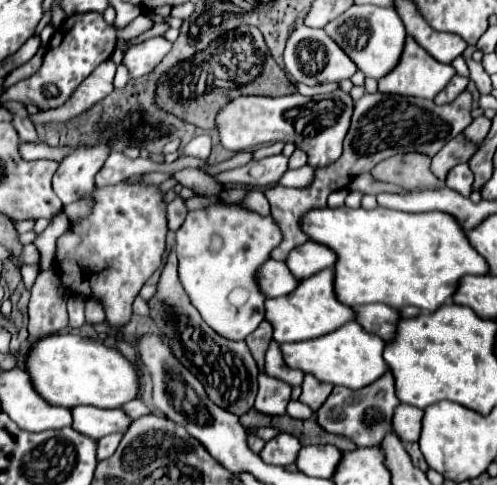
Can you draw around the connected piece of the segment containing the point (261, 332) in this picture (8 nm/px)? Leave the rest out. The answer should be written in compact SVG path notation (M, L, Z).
M264 320L250 336L246 336L246 340L244 340L244 342L248 344L248 348L250 348L252 356L254 356L260 372L264 370L264 354L266 354L266 350L268 350L270 340L272 340L272 326L270 326L270 322L266 322L266 320Z

